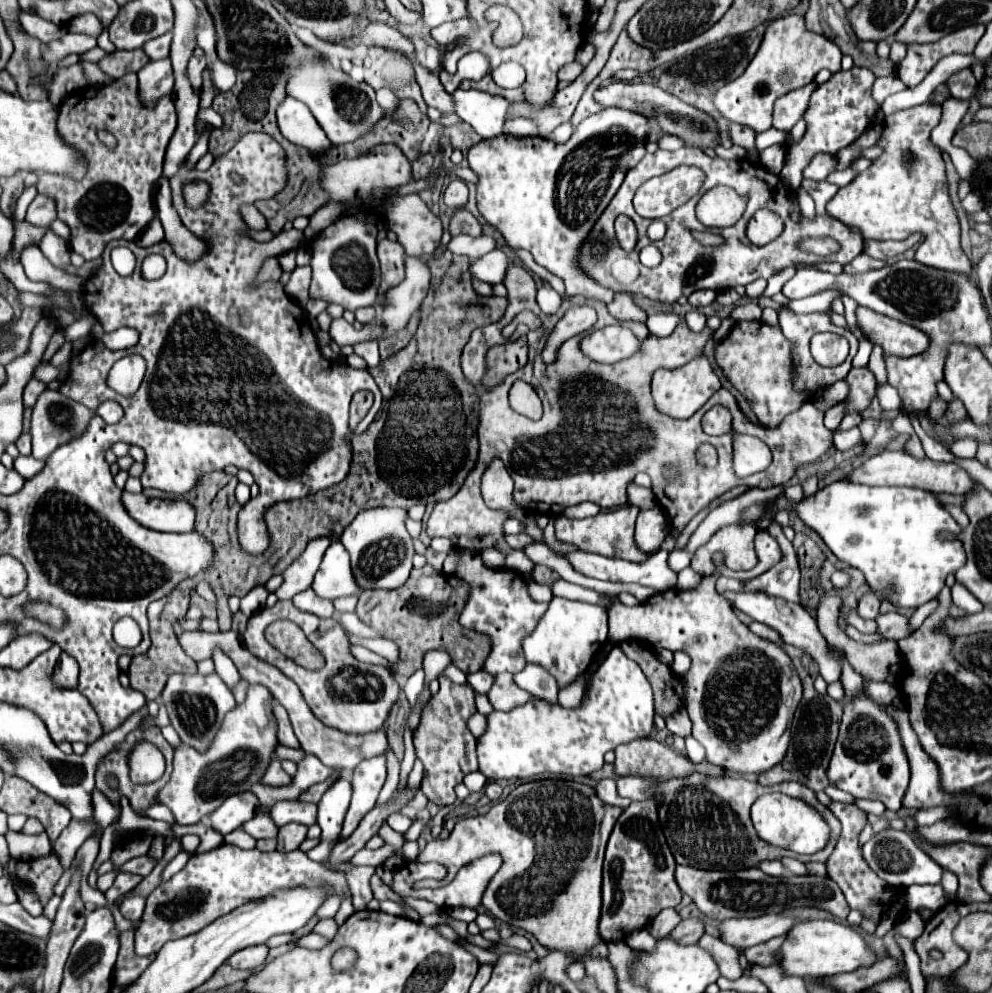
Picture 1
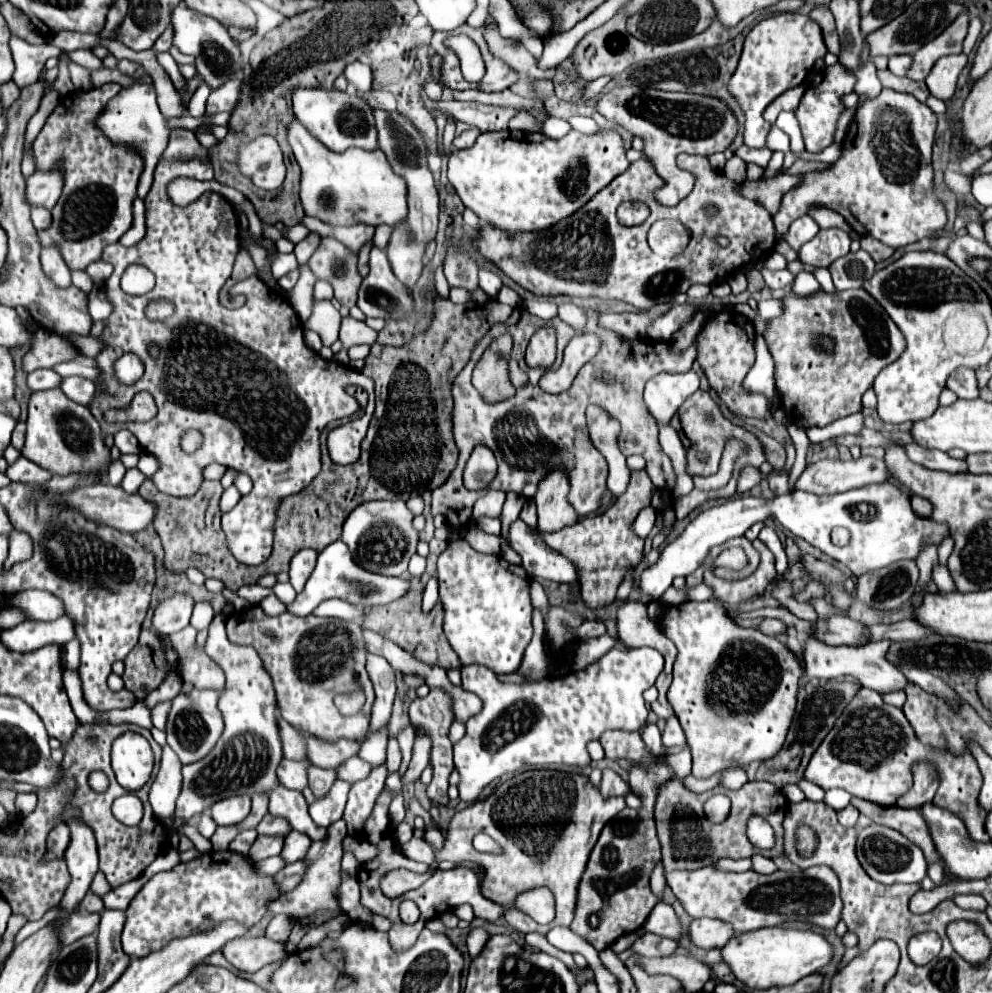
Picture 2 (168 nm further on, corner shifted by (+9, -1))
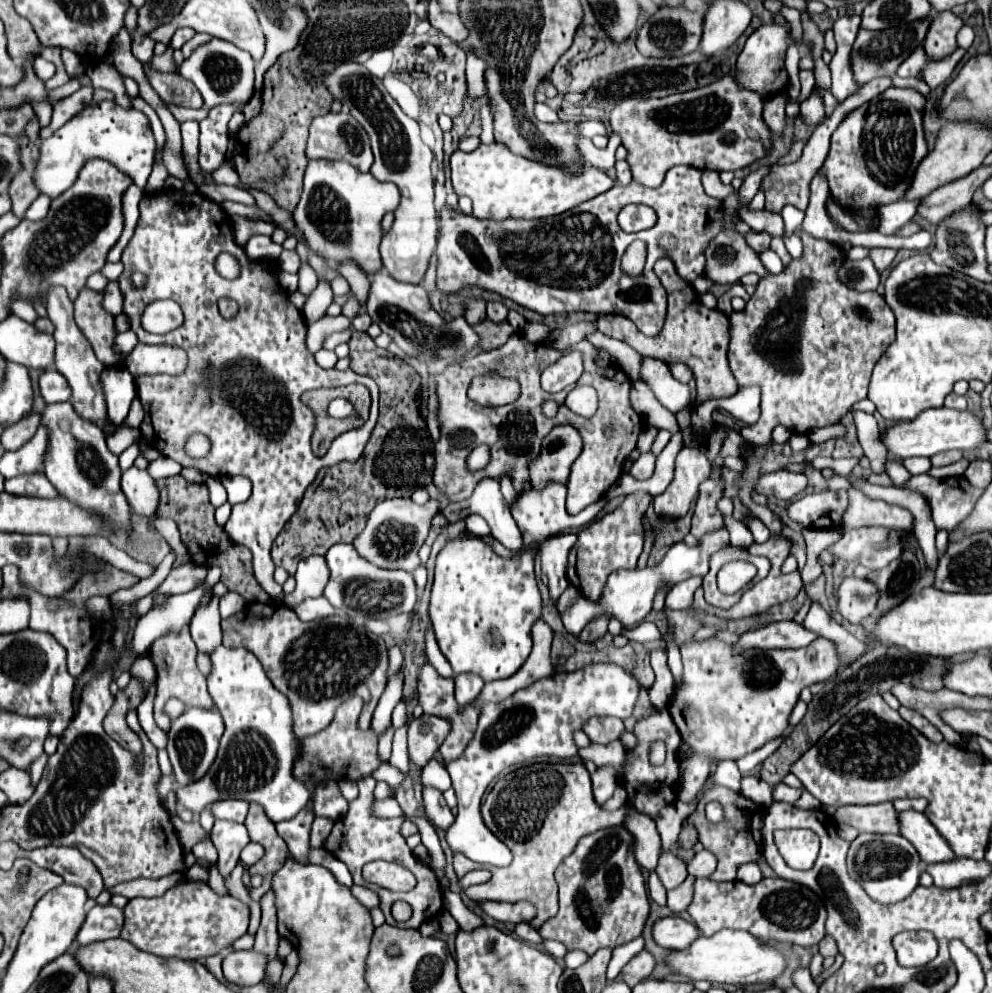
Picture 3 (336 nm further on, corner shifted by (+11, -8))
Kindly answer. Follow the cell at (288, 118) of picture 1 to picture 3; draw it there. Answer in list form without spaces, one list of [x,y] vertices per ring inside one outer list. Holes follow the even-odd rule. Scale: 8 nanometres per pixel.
[[[311,160],[305,170],[303,194],[293,216],[311,252],[329,262],[353,260],[363,270],[363,266],[379,268],[379,242],[383,238],[381,220],[387,212],[395,210],[397,204],[399,190],[391,182],[379,182],[347,162]]]

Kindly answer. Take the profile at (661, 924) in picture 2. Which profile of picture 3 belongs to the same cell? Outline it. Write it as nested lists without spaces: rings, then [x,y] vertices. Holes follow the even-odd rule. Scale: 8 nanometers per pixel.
[[[655,871],[650,872],[647,879],[648,893],[651,899],[659,906],[666,905],[666,889],[662,885]]]

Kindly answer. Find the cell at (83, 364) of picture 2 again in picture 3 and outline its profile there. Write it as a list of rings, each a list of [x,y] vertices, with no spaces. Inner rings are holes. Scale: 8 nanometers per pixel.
[[[107,368],[101,376],[101,384],[105,386],[103,390],[105,390],[105,398],[107,398],[109,416],[119,426],[125,422],[125,418],[129,414],[131,400],[137,394],[135,380],[125,368],[123,370],[121,368]]]

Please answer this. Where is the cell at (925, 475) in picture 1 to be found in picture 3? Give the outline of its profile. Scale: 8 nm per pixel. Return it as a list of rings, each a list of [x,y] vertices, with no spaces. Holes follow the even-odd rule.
[[[777,470],[777,472],[765,472],[757,478],[753,490],[763,496],[775,496],[779,500],[791,500],[793,496],[801,494],[807,486],[807,478],[797,472],[789,470]]]

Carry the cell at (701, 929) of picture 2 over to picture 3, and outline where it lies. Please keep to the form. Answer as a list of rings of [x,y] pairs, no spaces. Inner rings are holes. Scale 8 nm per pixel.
[[[665,916],[655,920],[651,934],[659,946],[681,950],[687,948],[699,936],[699,930],[693,922],[687,922],[679,916]]]

